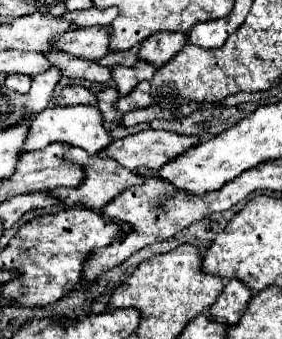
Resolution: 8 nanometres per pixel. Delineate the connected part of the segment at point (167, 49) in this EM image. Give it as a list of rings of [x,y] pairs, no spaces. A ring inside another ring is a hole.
[[[161,34],[153,36],[153,40],[147,40],[147,44],[141,44],[139,48],[139,60],[143,62],[153,62],[157,68],[161,68],[169,58],[173,58],[183,46],[185,46],[185,36],[177,34]]]

